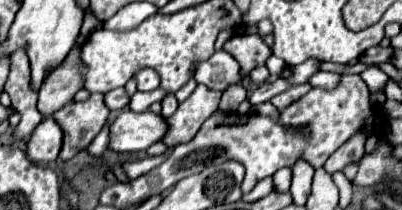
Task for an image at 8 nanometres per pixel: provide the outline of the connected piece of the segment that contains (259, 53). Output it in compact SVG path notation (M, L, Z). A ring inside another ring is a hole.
M236 34L230 40L226 40L224 48L240 64L242 76L250 74L250 70L256 64L264 64L266 58L272 54L272 50L264 44L264 40L258 34L242 34L242 36Z

